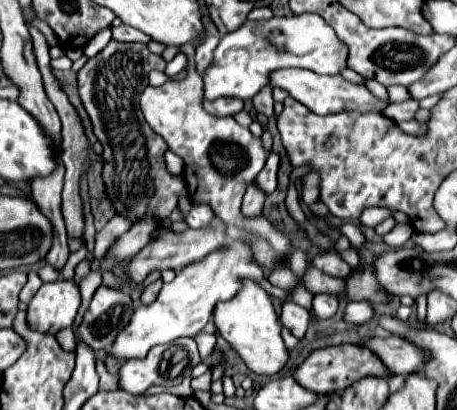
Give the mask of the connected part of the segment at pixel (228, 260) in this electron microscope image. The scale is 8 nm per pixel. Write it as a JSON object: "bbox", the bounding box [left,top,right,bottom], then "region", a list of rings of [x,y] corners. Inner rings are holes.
{"bbox":[106,240,264,362],"region":[[[234,240],[224,250],[216,250],[208,258],[194,262],[192,266],[184,266],[184,270],[180,270],[172,282],[162,286],[154,302],[140,302],[132,314],[132,322],[120,330],[116,342],[108,346],[106,354],[126,362],[132,358],[144,358],[152,346],[168,344],[180,336],[196,336],[212,318],[216,302],[236,296],[242,286],[242,278],[258,282],[264,278],[264,272],[254,262],[250,246],[242,240]]]}

